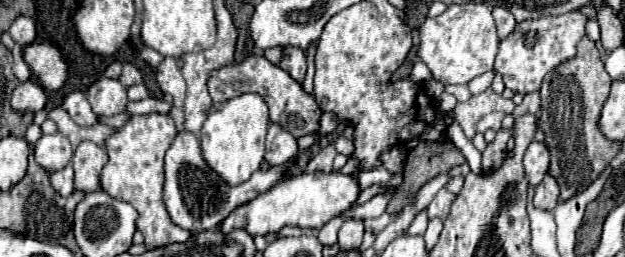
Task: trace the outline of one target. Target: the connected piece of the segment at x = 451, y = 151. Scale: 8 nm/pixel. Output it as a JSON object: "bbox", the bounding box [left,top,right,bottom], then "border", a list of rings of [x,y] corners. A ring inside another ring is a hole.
{"bbox":[387,141,467,213],"border":[[[451,141],[419,143],[407,155],[403,183],[401,187],[397,187],[393,199],[389,201],[387,213],[399,213],[427,181],[463,163],[467,163],[465,155],[461,155],[461,151],[457,151],[457,147]]]}

